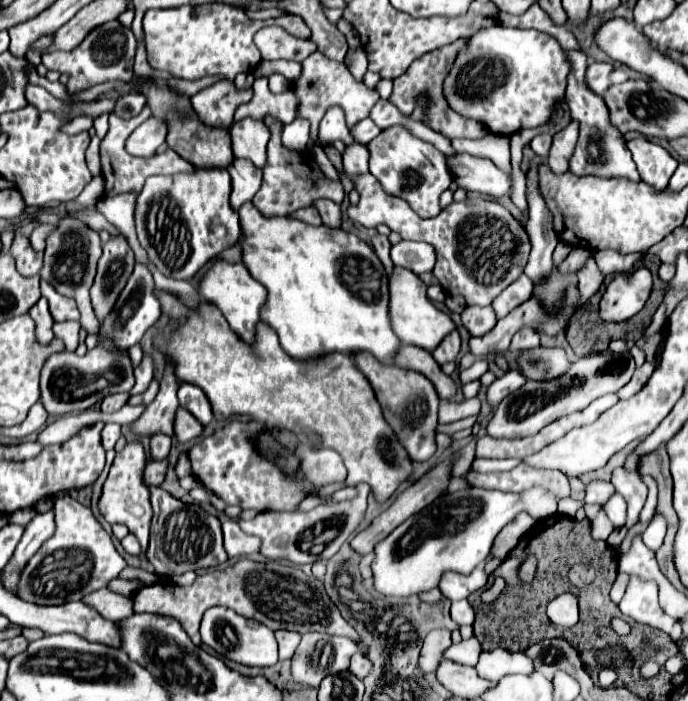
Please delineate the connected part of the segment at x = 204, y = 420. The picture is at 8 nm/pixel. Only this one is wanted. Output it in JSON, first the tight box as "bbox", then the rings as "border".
{"bbox":[177,383,213,425],"border":[[[181,383],[177,389],[177,399],[181,401],[181,407],[187,409],[189,413],[193,413],[193,417],[201,425],[207,425],[213,419],[209,399],[205,397],[205,393],[199,387],[195,387],[191,383]]]}

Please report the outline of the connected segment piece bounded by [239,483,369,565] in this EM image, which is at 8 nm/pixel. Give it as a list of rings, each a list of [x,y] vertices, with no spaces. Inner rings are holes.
[[[359,483],[357,485],[359,495],[351,501],[343,503],[333,503],[333,505],[321,505],[313,511],[297,511],[297,513],[259,513],[251,521],[239,521],[241,529],[249,535],[261,537],[261,555],[267,559],[287,559],[295,565],[303,563],[315,563],[319,559],[329,559],[333,557],[339,547],[357,531],[365,517],[367,509],[367,495],[369,495],[369,485]]]

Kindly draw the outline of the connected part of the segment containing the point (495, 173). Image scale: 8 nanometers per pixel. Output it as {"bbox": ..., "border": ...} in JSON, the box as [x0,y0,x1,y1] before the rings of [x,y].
{"bbox":[447,153,511,197],"border":[[[467,153],[447,155],[447,159],[449,159],[449,169],[453,173],[453,181],[461,189],[485,193],[491,197],[509,195],[511,177],[505,175],[489,159],[479,159]]]}

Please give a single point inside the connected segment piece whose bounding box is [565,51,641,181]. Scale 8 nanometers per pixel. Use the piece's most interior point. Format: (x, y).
(601, 150)

